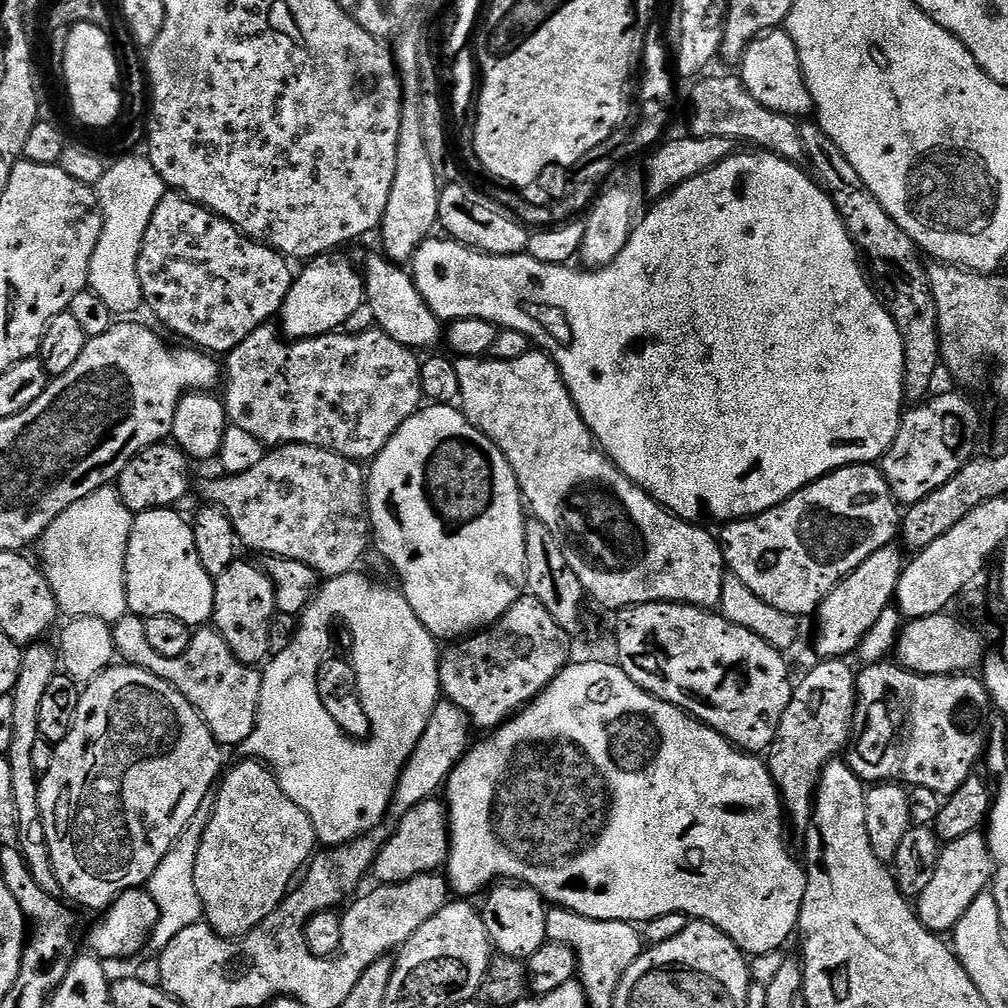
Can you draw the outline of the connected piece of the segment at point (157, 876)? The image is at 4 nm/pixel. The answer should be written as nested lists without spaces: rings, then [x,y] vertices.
[[[207,799],[202,802],[202,806],[198,806],[194,818],[186,822],[186,830],[178,834],[174,846],[170,846],[166,858],[158,862],[158,870],[154,870],[154,874],[148,879],[146,890],[152,895],[154,906],[157,907],[157,924],[153,926],[150,941],[151,947],[156,947],[156,950],[170,946],[170,942],[174,942],[174,938],[178,938],[178,934],[182,934],[186,926],[201,923],[204,907],[198,898],[198,886],[194,886],[194,862],[198,858],[202,834],[206,834],[206,826],[210,826],[212,805],[213,801]]]

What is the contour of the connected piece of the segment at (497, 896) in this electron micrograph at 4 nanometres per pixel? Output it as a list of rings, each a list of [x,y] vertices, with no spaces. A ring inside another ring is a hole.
[[[497,883],[483,897],[485,900],[484,908],[482,904],[482,915],[488,937],[492,939],[493,949],[499,955],[526,962],[543,944],[549,943],[546,934],[546,918],[548,917],[546,901],[537,889],[527,883],[524,883],[525,885],[499,884]]]

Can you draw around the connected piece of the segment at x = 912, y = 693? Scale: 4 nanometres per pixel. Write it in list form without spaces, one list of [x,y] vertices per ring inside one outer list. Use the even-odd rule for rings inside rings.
[[[895,662],[869,664],[861,669],[856,678],[854,697],[858,709],[860,737],[857,740],[856,737],[849,739],[848,742],[846,759],[850,770],[854,770],[854,774],[868,786],[888,781],[903,782],[914,788],[934,790],[934,794],[941,798],[952,796],[977,771],[976,763],[979,760],[981,763],[988,746],[990,701],[983,679],[972,674],[919,676]],[[892,700],[912,700],[912,709],[908,712],[908,737],[897,748],[892,748],[892,720],[888,717],[888,707]]]

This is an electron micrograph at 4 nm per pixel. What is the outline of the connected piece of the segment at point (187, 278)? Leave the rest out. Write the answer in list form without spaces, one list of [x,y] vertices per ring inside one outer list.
[[[169,191],[162,198],[162,202],[158,202],[158,210],[154,210],[154,218],[150,222],[150,226],[146,226],[146,238],[142,238],[142,250],[138,254],[138,282],[142,286],[142,294],[144,295],[143,307],[149,308],[174,335],[181,336],[184,339],[181,341],[209,354],[217,354],[216,352],[227,354],[234,351],[251,332],[269,323],[273,319],[272,315],[275,317],[279,313],[294,279],[294,268],[292,272],[291,266],[293,267],[289,257],[274,251],[267,244],[259,244],[258,241],[251,240],[249,236],[239,232],[226,218],[214,214],[210,209],[194,203],[193,200],[178,192]]]

